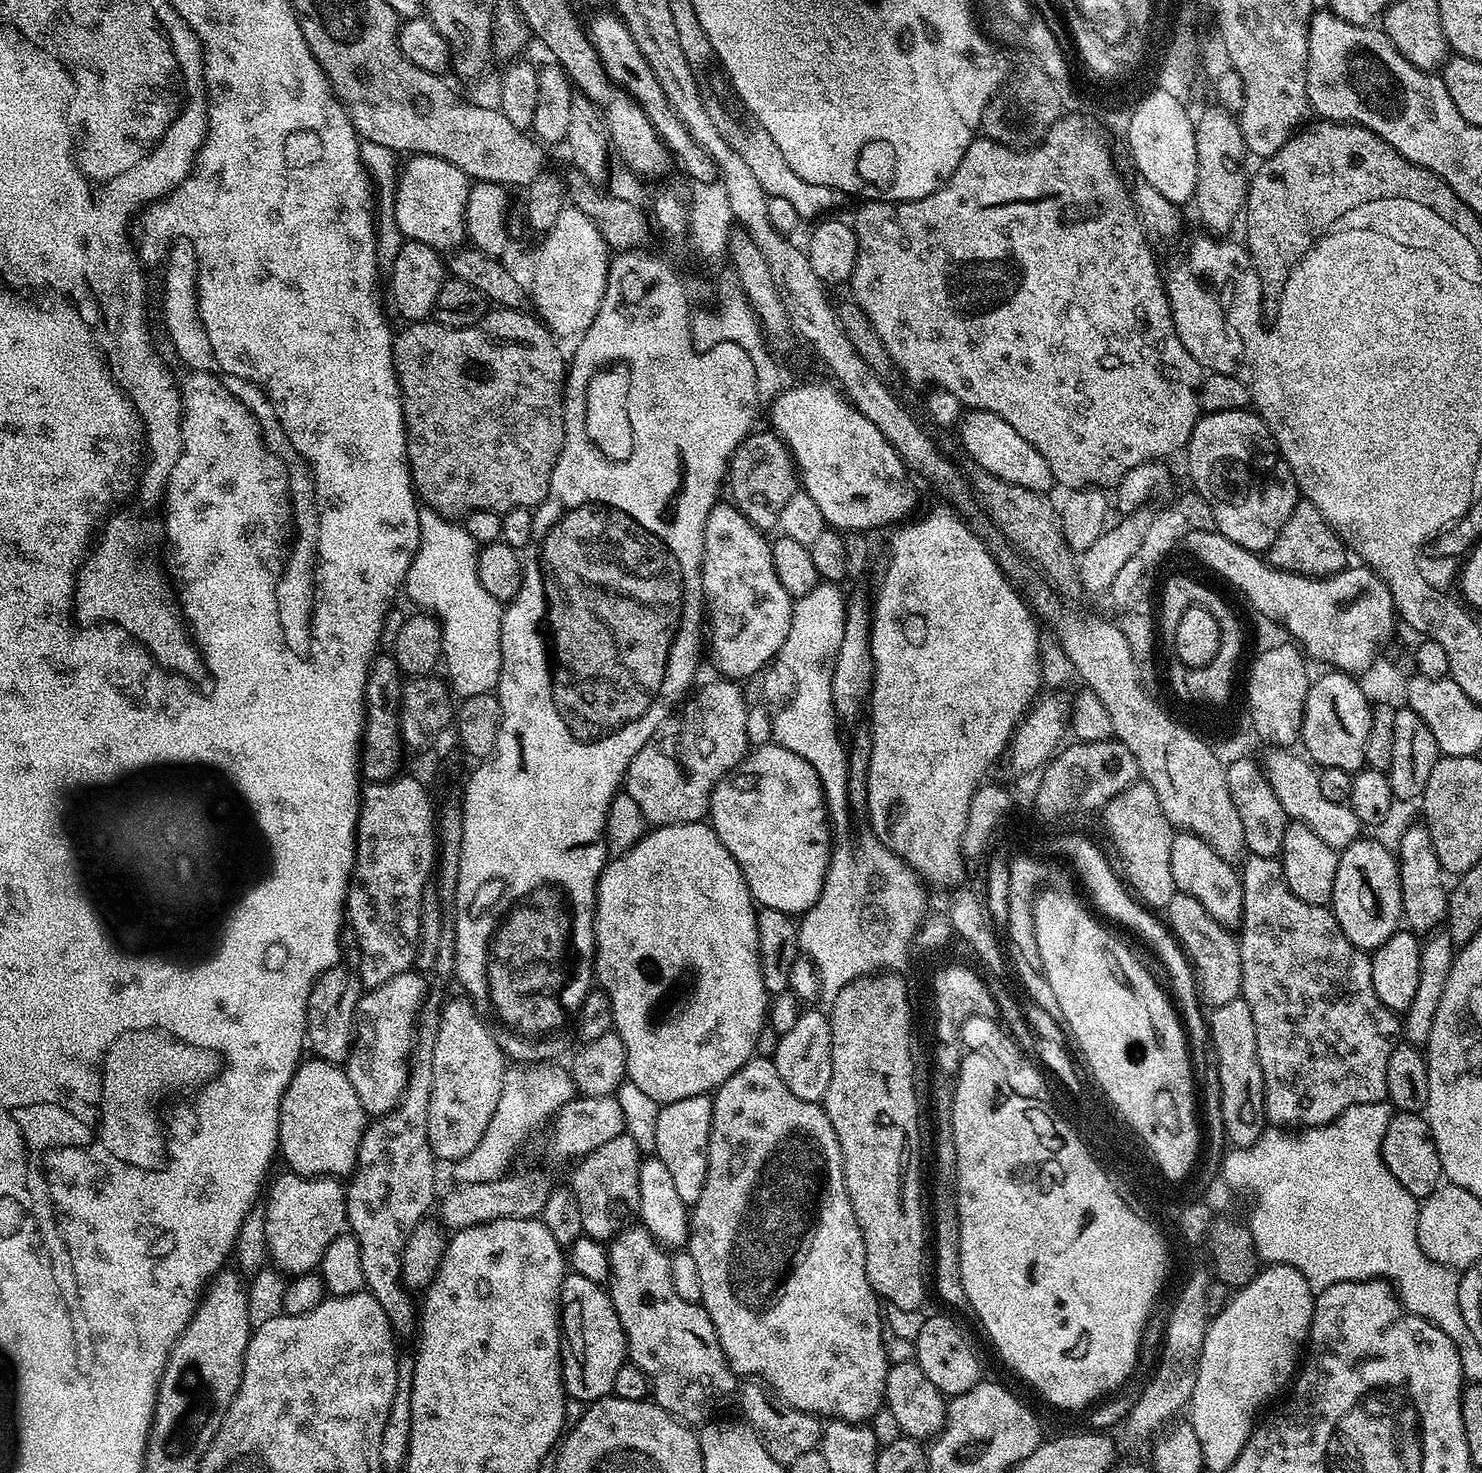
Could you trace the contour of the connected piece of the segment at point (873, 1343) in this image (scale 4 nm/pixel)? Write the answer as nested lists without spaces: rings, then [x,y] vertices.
[[[771,1059],[749,1060],[725,1084],[720,1085],[712,1096],[712,1125],[708,1135],[706,1167],[699,1189],[700,1197],[690,1212],[691,1232],[686,1248],[692,1251],[696,1276],[700,1279],[700,1292],[704,1295],[702,1307],[708,1311],[710,1322],[714,1322],[714,1330],[718,1334],[724,1357],[728,1359],[728,1367],[737,1377],[759,1378],[783,1403],[792,1408],[821,1418],[844,1420],[847,1424],[871,1421],[885,1407],[884,1387],[890,1361],[885,1348],[884,1324],[880,1321],[882,1304],[866,1278],[866,1246],[844,1185],[844,1163],[838,1138],[823,1107],[814,1101],[802,1101],[792,1094],[779,1078]]]

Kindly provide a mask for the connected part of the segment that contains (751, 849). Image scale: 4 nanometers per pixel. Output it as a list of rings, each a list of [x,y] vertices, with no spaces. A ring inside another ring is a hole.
[[[767,743],[762,745],[761,748],[753,747],[748,755],[723,780],[716,783],[716,789],[712,791],[712,803],[710,805],[710,826],[718,834],[722,846],[726,846],[726,850],[730,850],[734,862],[738,862],[744,880],[748,884],[748,891],[751,892],[752,899],[757,905],[782,910],[789,914],[803,914],[816,905],[820,891],[823,890],[824,875],[827,872],[828,862],[834,851],[834,843],[832,844],[834,840],[830,835],[828,810],[824,799],[824,787],[820,784],[820,776],[812,769],[810,762],[798,758],[798,754],[786,750],[781,744]]]

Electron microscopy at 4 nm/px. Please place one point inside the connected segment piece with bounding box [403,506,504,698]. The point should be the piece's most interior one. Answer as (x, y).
(443, 576)

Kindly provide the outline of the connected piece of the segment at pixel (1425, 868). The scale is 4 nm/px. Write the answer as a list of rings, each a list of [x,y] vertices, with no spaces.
[[[1423,822],[1412,824],[1400,836],[1400,852],[1398,848],[1398,863],[1400,866],[1400,889],[1404,899],[1403,923],[1407,925],[1413,933],[1431,934],[1441,927],[1448,919],[1448,894],[1449,885],[1444,885],[1446,873],[1438,862],[1438,854],[1434,850],[1434,842],[1430,838],[1428,825]]]

